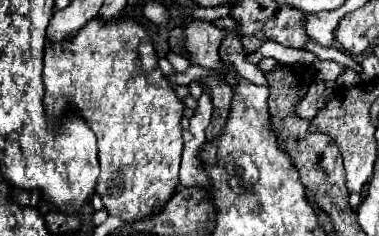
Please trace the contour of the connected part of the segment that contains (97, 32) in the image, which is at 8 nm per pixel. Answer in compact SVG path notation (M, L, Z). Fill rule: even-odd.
M96 16L88 22L88 26L84 26L84 30L80 30L80 34L76 34L76 38L68 38L68 42L46 42L42 80L46 88L46 114L56 118L70 104L82 112L98 136L98 158L102 170L98 176L96 194L102 196L106 210L124 220L142 220L158 214L172 198L178 182L182 154L180 120L184 114L184 104L158 66L158 56L146 26L134 16L118 16L112 20Z

